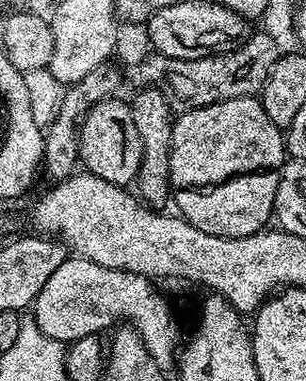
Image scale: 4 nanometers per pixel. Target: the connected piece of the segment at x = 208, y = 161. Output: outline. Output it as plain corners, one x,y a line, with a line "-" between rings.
257,97
224,100
207,106
195,106
173,119
174,131
170,141
170,185
174,190
183,190
194,186
206,188
206,182
214,182
220,178
248,178
260,174
260,166
285,164
288,161
286,140
283,127
272,124
268,120
268,112
264,112
261,101

